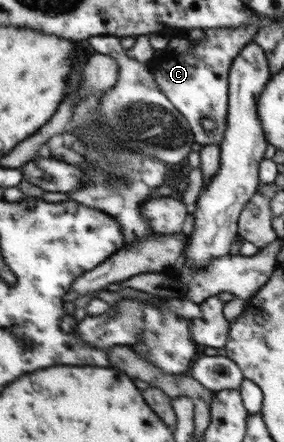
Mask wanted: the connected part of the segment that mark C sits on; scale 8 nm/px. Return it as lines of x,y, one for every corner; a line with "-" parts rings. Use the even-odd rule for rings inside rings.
246,22
244,26
236,28
220,28
220,29
203,29
204,38
194,41
194,47
184,52
174,52
170,47
164,49
165,56
158,58
153,56
148,63
152,67
152,73
156,78
156,85
160,87
160,91
166,96
173,106
188,120
191,127
195,143
202,146
212,145
212,143
219,144
224,137
224,130
227,125
228,115
228,76
229,69
232,65
232,60
240,53
240,50
251,42
256,32
259,30
258,22
-
208,116
216,122
216,127
212,133
208,133
202,125
200,125
200,118

